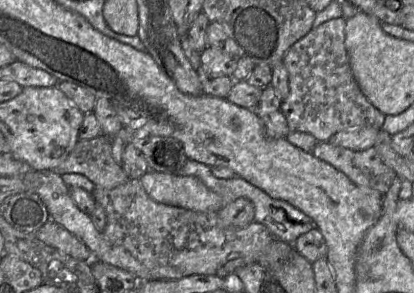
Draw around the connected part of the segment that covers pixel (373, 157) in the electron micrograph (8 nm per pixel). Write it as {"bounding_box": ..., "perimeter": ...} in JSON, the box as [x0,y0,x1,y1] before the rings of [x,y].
{"bounding_box":[312,142,397,195],"perimeter":[[[318,142],[312,154],[344,173],[358,186],[368,187],[384,195],[397,176],[380,158],[376,149],[353,151],[334,146],[330,142]]]}

